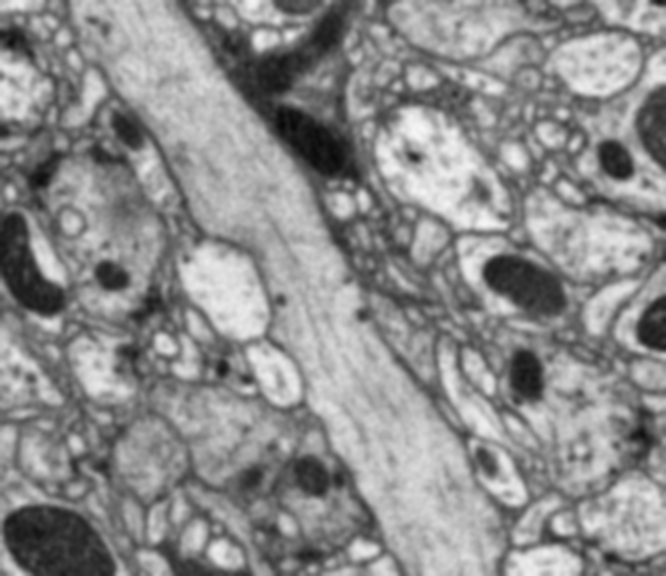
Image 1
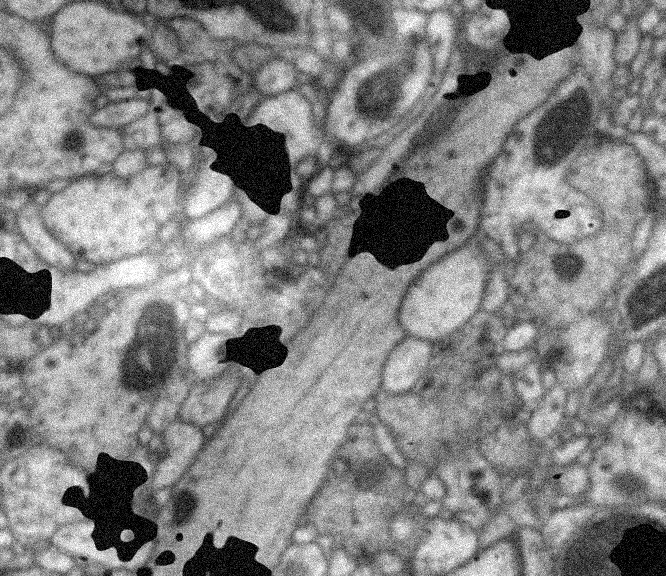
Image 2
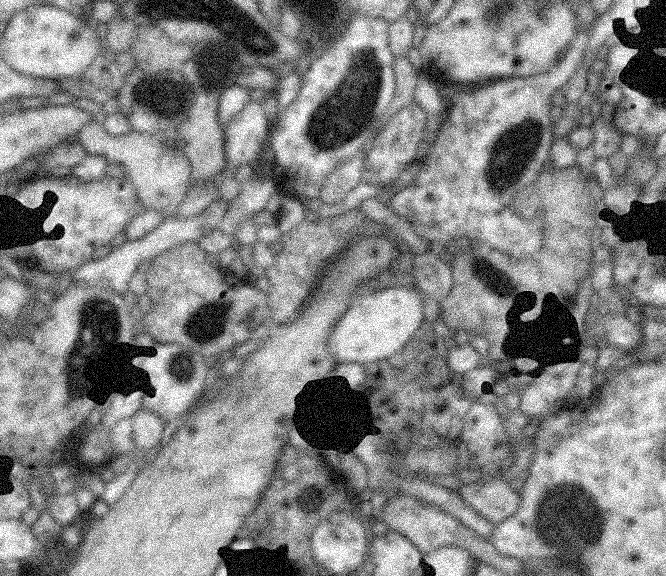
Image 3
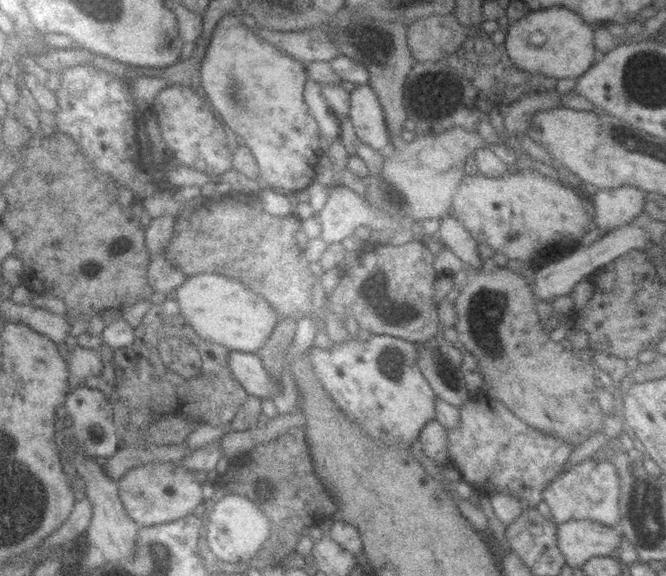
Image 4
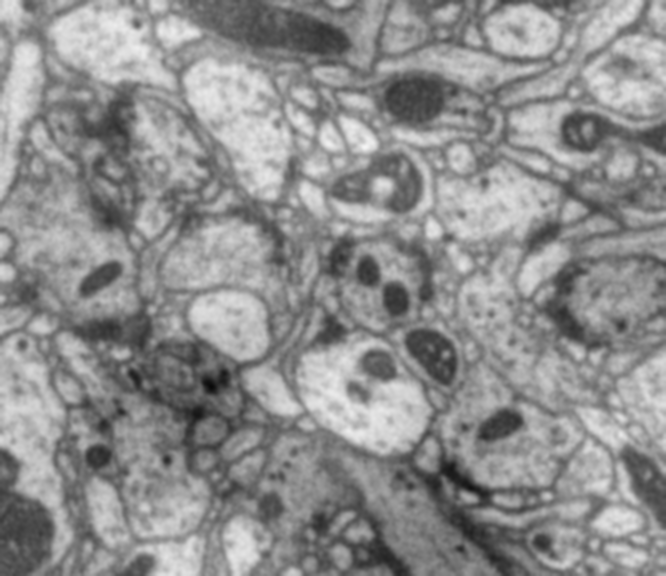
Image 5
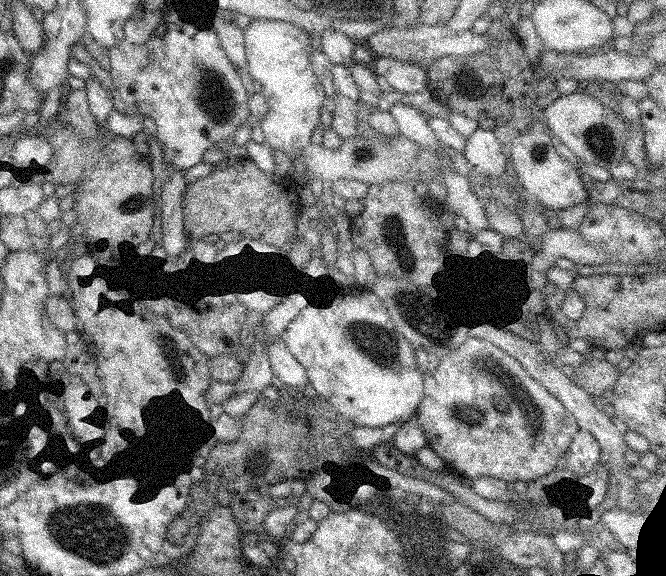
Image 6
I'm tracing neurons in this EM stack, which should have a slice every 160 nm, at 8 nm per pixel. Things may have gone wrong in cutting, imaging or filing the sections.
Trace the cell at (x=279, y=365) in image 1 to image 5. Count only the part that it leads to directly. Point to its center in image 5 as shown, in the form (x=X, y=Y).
(x=263, y=382)

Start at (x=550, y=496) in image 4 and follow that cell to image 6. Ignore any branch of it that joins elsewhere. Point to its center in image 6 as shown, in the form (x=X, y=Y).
(x=582, y=456)

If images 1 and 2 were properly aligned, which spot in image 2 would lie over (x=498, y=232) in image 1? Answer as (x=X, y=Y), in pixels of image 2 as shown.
(x=191, y=213)

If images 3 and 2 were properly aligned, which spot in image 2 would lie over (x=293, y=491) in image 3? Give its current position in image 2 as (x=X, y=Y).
(x=353, y=475)

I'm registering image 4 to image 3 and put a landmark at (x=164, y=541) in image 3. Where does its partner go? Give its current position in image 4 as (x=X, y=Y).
(x=409, y=535)

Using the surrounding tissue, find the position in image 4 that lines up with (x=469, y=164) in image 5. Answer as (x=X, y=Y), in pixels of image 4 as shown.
(x=489, y=168)

